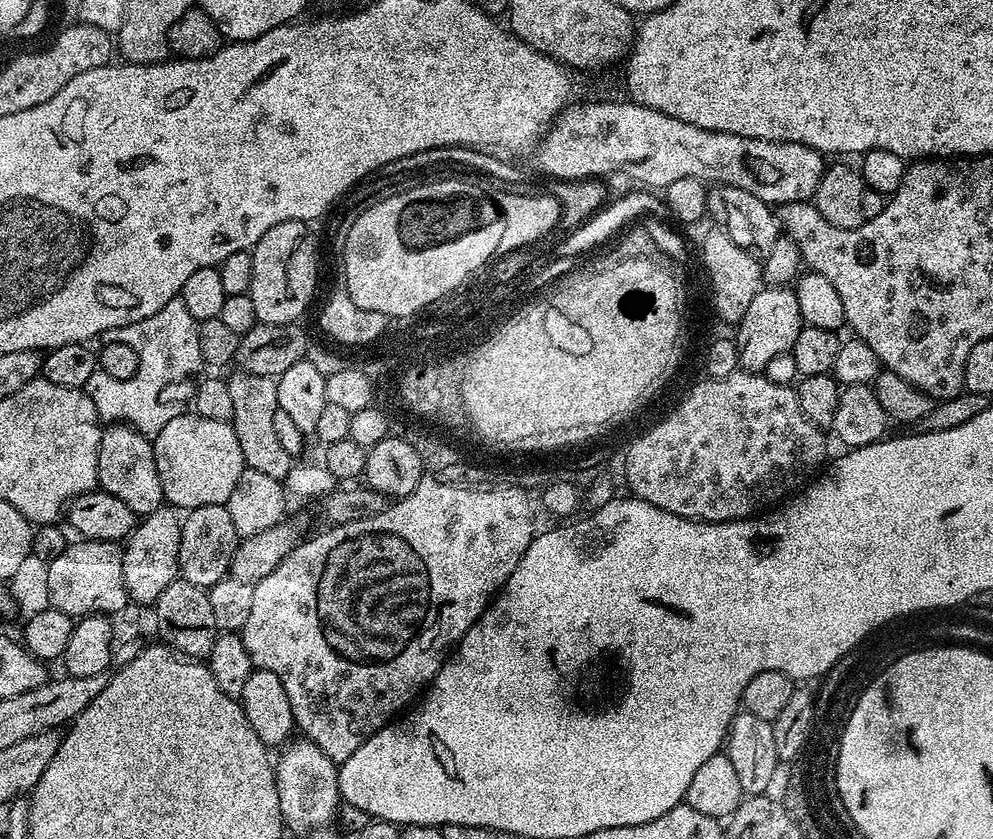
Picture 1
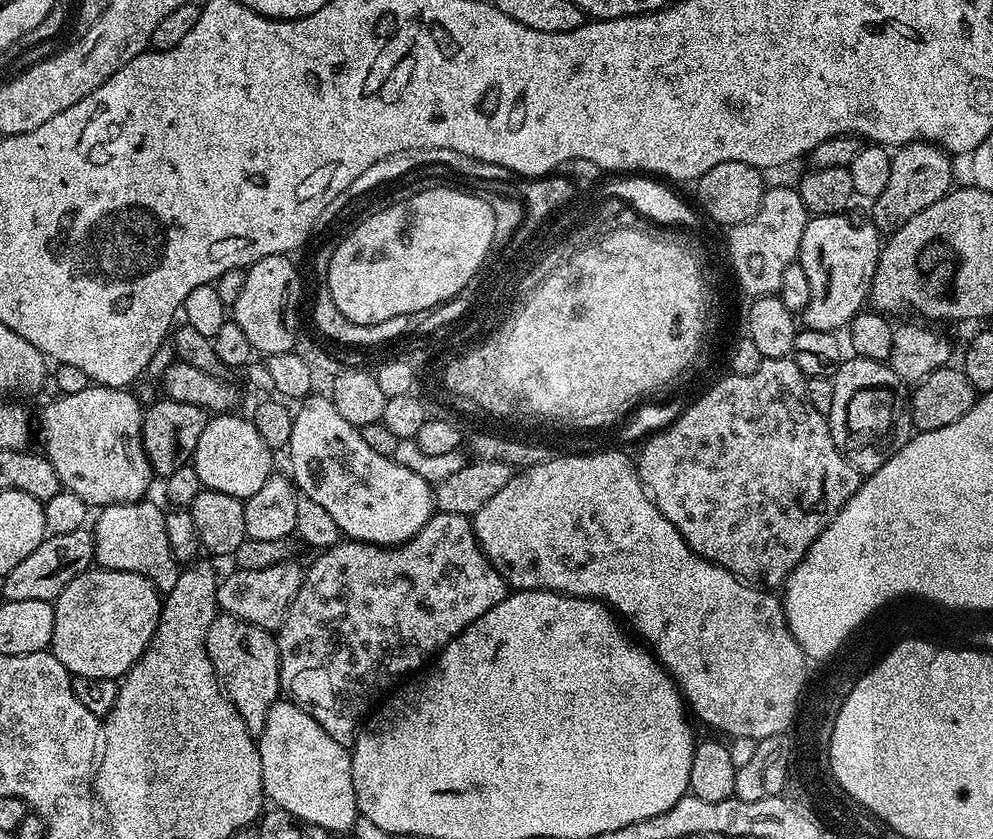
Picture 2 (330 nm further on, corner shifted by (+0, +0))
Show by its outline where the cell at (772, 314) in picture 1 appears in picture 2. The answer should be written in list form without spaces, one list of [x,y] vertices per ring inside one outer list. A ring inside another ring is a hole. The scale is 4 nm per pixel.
[[[844,214],[812,216],[802,234],[798,262],[812,283],[812,297],[802,313],[804,328],[847,328],[848,323],[869,303],[868,292],[872,288],[874,270],[878,266],[882,234],[871,222],[855,224],[846,217]]]

